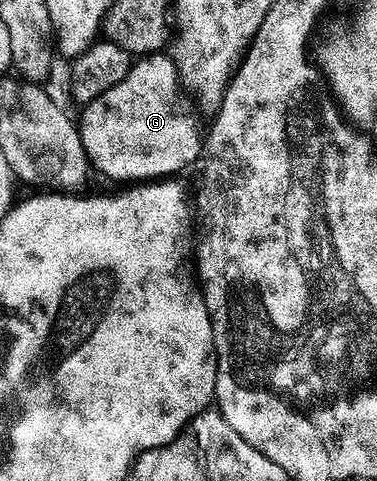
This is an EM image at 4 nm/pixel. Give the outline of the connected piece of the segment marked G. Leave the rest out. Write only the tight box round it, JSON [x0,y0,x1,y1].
[80,52,204,184]

